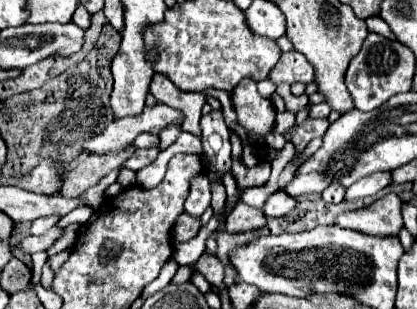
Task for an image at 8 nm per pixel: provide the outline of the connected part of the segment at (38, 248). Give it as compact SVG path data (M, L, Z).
M56 224L56 226L52 226L46 234L42 234L42 236L28 236L28 238L24 238L22 244L20 244L20 248L22 248L26 254L42 252L42 250L48 250L60 236L62 236L62 228Z

